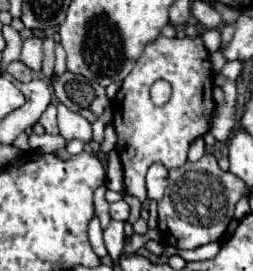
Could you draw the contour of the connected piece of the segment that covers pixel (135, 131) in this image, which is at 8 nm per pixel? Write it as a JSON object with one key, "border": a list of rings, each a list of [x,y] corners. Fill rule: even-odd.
{"border":[[[159,36],[155,42],[149,42],[113,100],[113,126],[119,136],[117,152],[125,172],[125,192],[145,202],[145,174],[149,166],[155,162],[165,164],[169,170],[183,166],[189,144],[211,128],[213,112],[213,70],[203,40]],[[161,78],[173,86],[173,96],[165,106],[155,106],[149,98],[149,88]]]}

